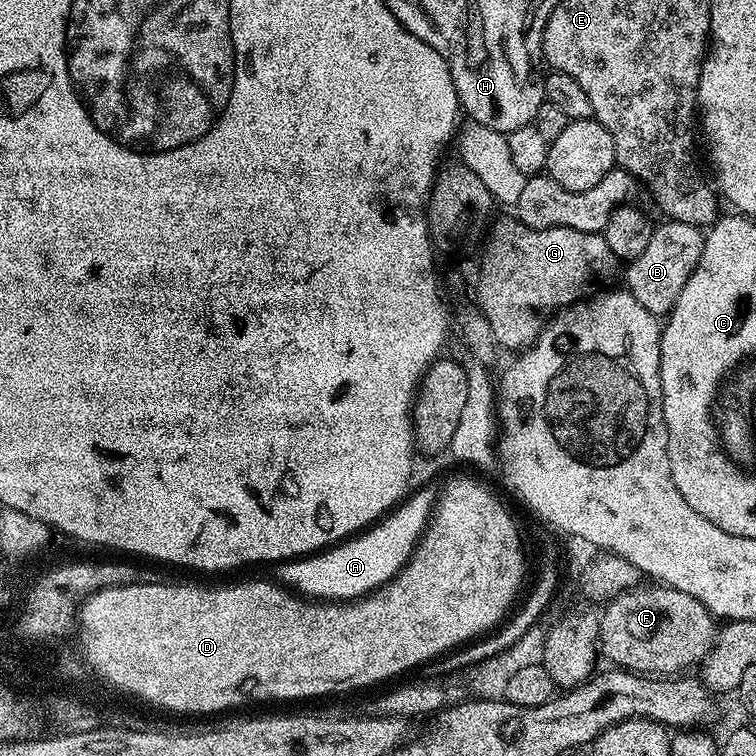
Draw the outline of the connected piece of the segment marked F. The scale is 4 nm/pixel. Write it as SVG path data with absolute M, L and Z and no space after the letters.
M652 586L656 588L631 588L619 594L617 597L613 597L608 603L610 603L605 612L602 612L600 616L600 640L602 641L602 652L609 656L613 660L613 665L623 666L625 669L631 670L636 674L676 674L678 670L699 665L703 661L704 657L708 655L708 651L711 650L713 642L716 641L716 633L718 631L717 621L714 619L711 612L706 610L706 606L702 602L698 602L696 598L692 598L688 594L684 594L681 591L674 590L673 588L665 588L663 586Z

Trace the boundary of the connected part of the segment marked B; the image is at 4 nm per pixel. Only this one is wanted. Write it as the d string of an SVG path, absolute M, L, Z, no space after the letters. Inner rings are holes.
M665 219L663 223L653 227L646 251L627 265L627 291L632 292L634 298L638 298L638 302L642 302L642 306L646 306L646 310L657 318L667 317L678 302L682 288L698 266L698 258L702 258L705 238L705 233L692 224L670 219Z

